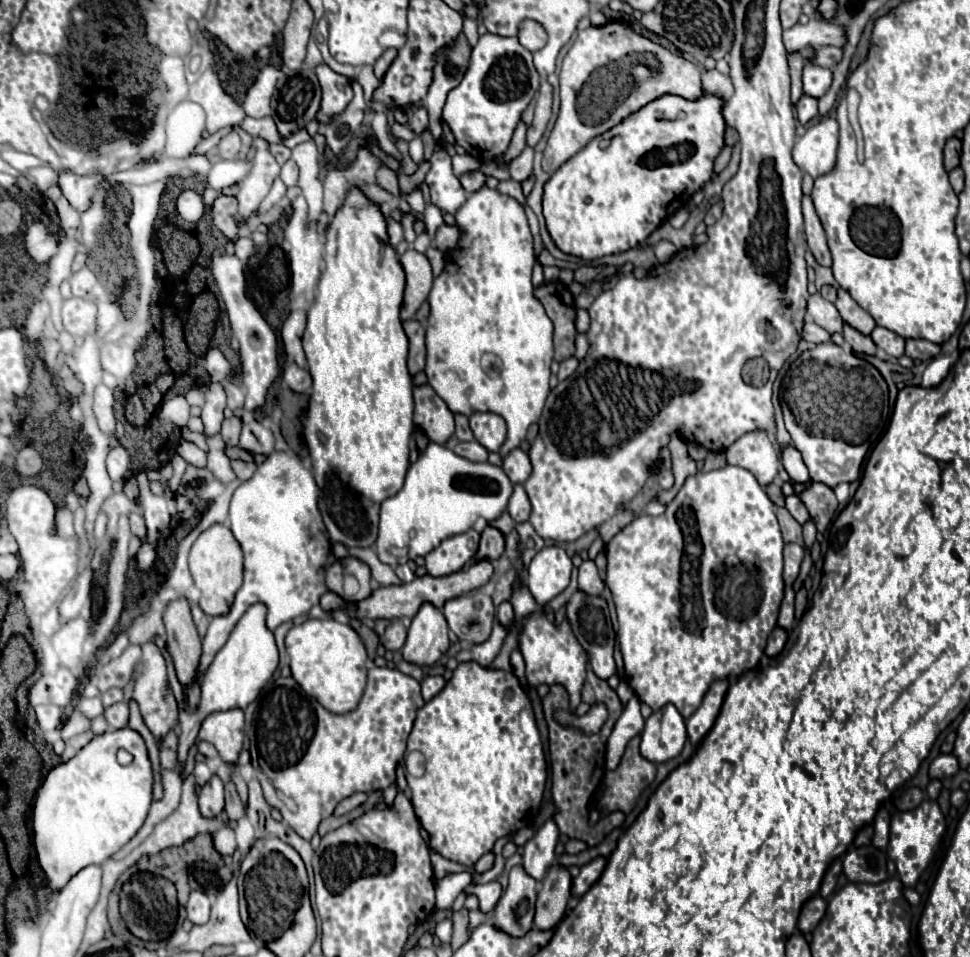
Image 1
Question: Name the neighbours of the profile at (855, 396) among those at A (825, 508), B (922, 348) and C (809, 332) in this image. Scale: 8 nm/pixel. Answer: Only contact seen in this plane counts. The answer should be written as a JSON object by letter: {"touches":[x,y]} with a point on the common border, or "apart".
{"A":{"touches":[824,484]},"B":"apart","C":{"touches":[820,343]}}

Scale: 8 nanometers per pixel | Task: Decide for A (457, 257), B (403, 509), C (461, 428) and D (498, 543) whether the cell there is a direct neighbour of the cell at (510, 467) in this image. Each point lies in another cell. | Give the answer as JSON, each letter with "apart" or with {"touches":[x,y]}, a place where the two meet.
{"A":{"touches":[510,451]},"B":{"touches":[507,475]},"C":"apart","D":"apart"}

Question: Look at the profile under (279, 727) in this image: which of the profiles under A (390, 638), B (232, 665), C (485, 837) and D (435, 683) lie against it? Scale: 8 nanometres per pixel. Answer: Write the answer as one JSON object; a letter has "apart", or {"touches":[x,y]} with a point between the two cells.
{"A":"apart","B":{"touches":[264,686]},"C":{"touches":[412,728]},"D":{"touches":[421,693]}}

